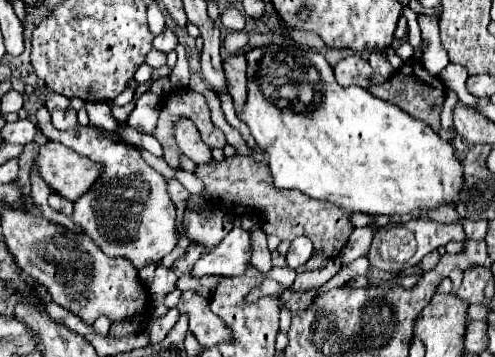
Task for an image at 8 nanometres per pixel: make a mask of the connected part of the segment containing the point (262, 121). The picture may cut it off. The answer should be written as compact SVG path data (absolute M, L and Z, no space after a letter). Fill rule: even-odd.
M269 44L269 46L261 46L261 48L253 48L249 52L245 52L247 56L247 100L243 106L243 112L239 114L239 118L249 126L255 142L267 152L267 160L271 166L271 174L275 180L275 186L281 190L301 190L303 194L311 196L311 198L319 198L319 200L329 200L349 212L363 212L363 214L409 214L411 210L421 210L423 214L441 206L441 204L455 204L457 202L457 192L461 190L461 162L457 160L453 146L439 138L439 134L435 134L431 130L431 126L427 126L423 120L417 120L413 116L409 116L405 110L397 108L391 102L379 100L375 98L371 92L367 92L365 88L359 86L351 86L351 88L343 88L335 82L333 76L333 68L329 66L329 62L323 58L323 54L313 52L311 48L305 46L297 46L297 44Z

